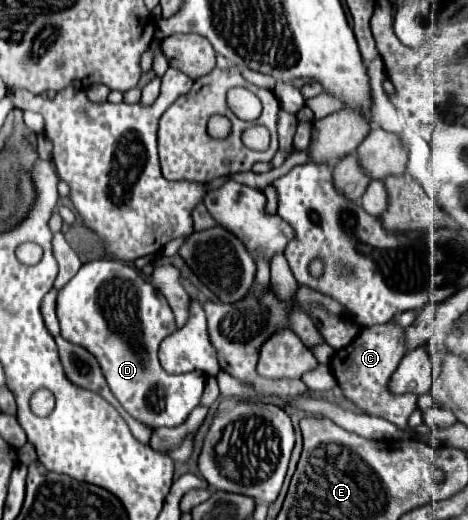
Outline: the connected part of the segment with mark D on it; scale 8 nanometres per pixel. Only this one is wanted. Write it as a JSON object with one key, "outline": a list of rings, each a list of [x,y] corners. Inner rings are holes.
{"outline":[[[117,259],[85,263],[59,291],[57,317],[61,323],[61,337],[85,347],[99,361],[111,393],[137,421],[151,429],[177,427],[199,405],[205,373],[191,371],[169,375],[163,371],[157,351],[159,343],[177,331],[175,315],[163,293],[145,281],[133,265]]]}

